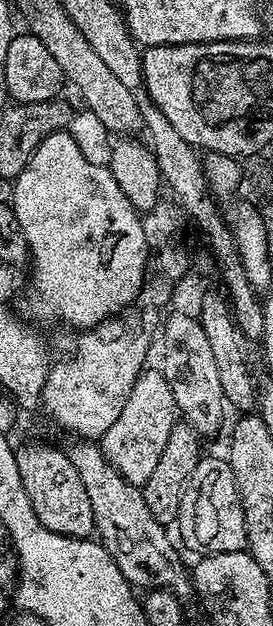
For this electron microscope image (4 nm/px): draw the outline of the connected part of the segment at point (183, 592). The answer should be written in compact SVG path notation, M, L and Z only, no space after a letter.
M81 439L72 443L76 444L67 445L66 451L70 462L74 462L74 470L82 477L82 486L86 486L86 498L90 498L90 510L94 510L95 535L114 558L118 570L122 570L122 578L126 578L133 589L164 588L182 602L191 601L194 596L192 577L189 569L184 569L181 549L172 545L169 529L150 514L143 491L137 485L128 484L126 478L114 470L99 443Z

